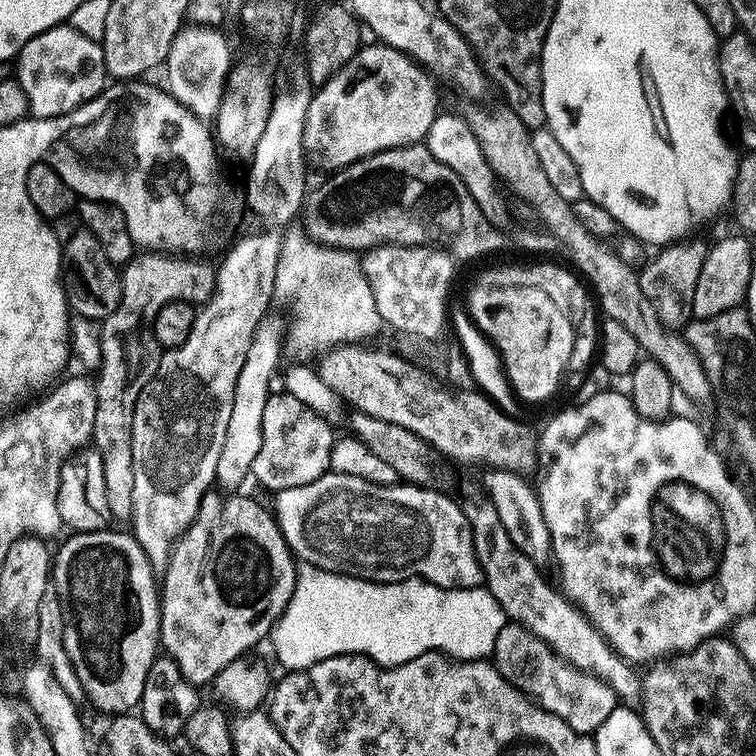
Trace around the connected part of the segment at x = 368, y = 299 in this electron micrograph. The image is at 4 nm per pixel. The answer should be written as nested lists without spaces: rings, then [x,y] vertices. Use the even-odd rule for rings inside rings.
[[[298,224],[291,225],[284,233],[278,266],[275,267],[273,299],[277,303],[285,302],[293,310],[286,344],[289,349],[291,347],[300,354],[310,354],[316,351],[319,353],[339,344],[365,343],[371,341],[368,339],[384,328],[381,314],[377,310],[377,303],[374,301],[373,288],[365,275],[361,257],[343,248],[330,248],[314,243],[305,234],[303,227]]]

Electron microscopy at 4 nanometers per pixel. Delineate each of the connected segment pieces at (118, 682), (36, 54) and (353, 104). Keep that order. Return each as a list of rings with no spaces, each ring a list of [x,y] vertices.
[[[77,532],[69,535],[69,540],[56,550],[52,562],[51,583],[54,585],[60,601],[64,607],[64,641],[66,642],[66,654],[70,654],[70,662],[80,679],[80,686],[85,697],[92,699],[96,708],[101,708],[107,714],[128,714],[139,705],[142,698],[142,686],[146,682],[146,674],[150,674],[150,666],[158,655],[160,642],[160,592],[158,591],[158,576],[152,564],[148,561],[148,555],[142,550],[142,546],[136,537],[124,532]]]
[[[67,23],[30,38],[30,42],[20,48],[19,60],[14,76],[26,90],[29,113],[37,120],[64,116],[90,102],[106,87],[103,47],[97,41],[78,34],[78,30]]]
[[[372,42],[369,48],[368,45],[361,47],[354,58],[338,70],[338,74],[313,91],[312,101],[306,110],[305,153],[312,155],[313,152],[320,156],[325,173],[331,174],[379,152],[421,143],[431,133],[434,118],[442,108],[436,97],[436,87],[437,81],[408,54],[379,42]]]

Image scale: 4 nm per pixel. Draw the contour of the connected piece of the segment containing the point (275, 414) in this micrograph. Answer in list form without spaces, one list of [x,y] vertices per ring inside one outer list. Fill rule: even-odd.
[[[285,390],[269,395],[266,410],[262,413],[262,447],[258,450],[258,458],[254,458],[251,479],[275,494],[294,486],[306,486],[324,475],[330,469],[334,439],[327,422],[323,415],[303,405]]]

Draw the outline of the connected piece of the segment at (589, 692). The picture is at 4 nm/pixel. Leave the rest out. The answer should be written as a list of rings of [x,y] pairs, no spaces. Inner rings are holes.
[[[504,623],[494,642],[490,660],[508,684],[513,684],[538,707],[562,718],[562,722],[575,732],[595,734],[598,726],[602,726],[602,722],[606,722],[606,718],[610,718],[612,711],[618,707],[616,696],[602,681],[569,667],[548,644],[520,624]]]

